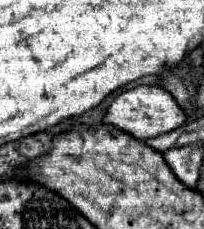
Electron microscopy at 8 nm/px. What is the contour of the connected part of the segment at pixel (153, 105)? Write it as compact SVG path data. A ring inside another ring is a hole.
M153 84L153 86L137 86L137 88L121 92L109 106L105 114L105 122L117 126L119 130L143 142L159 134L171 132L175 128L181 128L187 122L187 116L185 116L185 110L173 100L173 96L167 90Z

